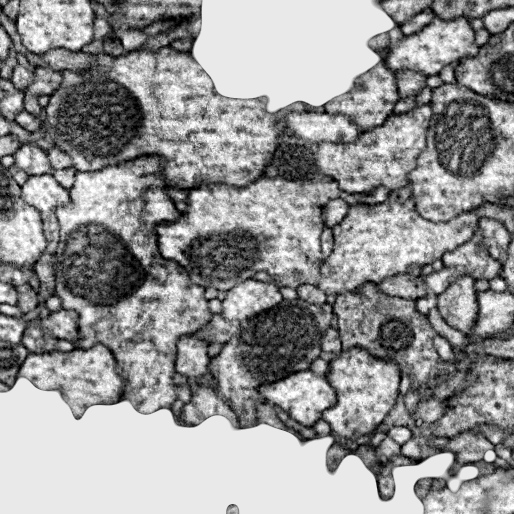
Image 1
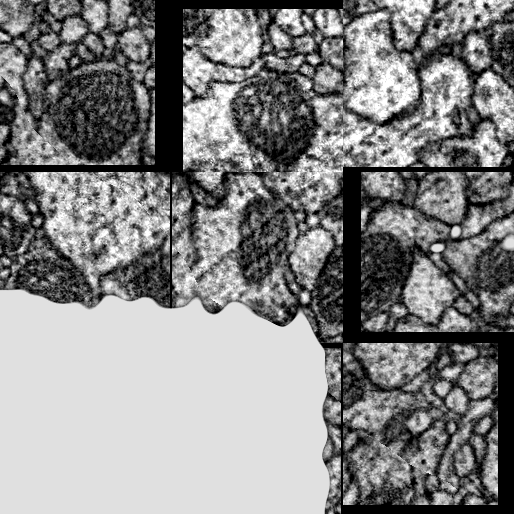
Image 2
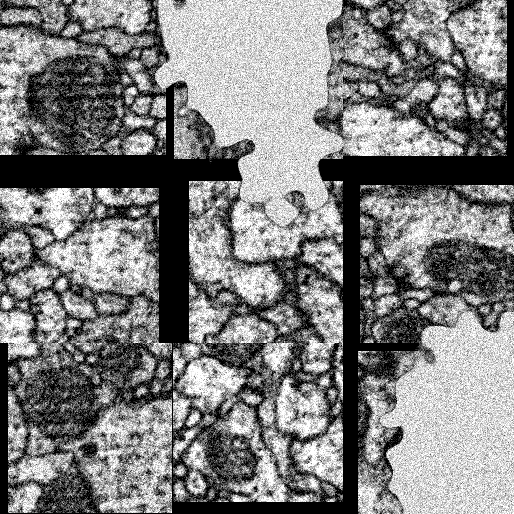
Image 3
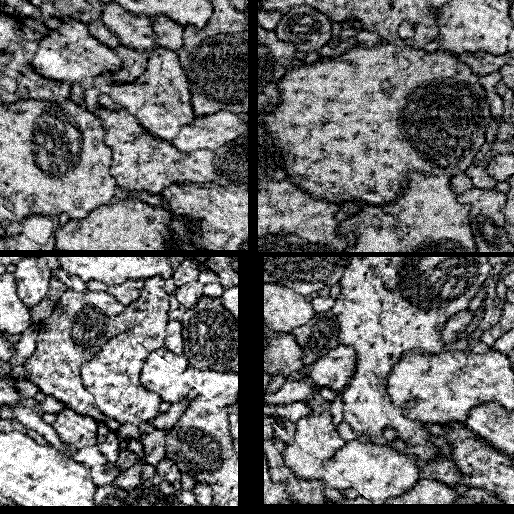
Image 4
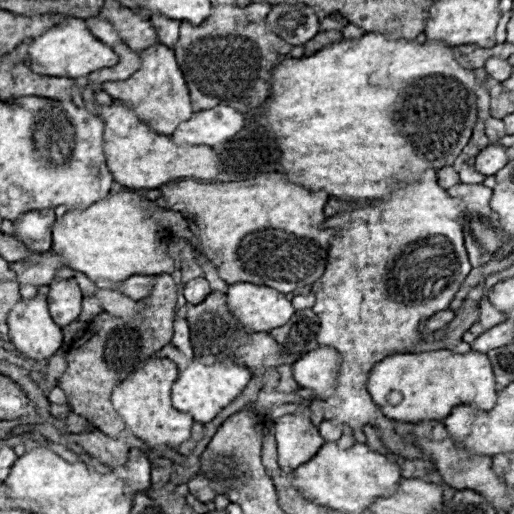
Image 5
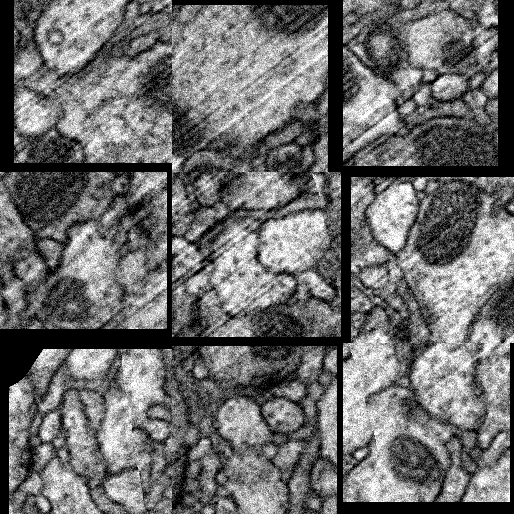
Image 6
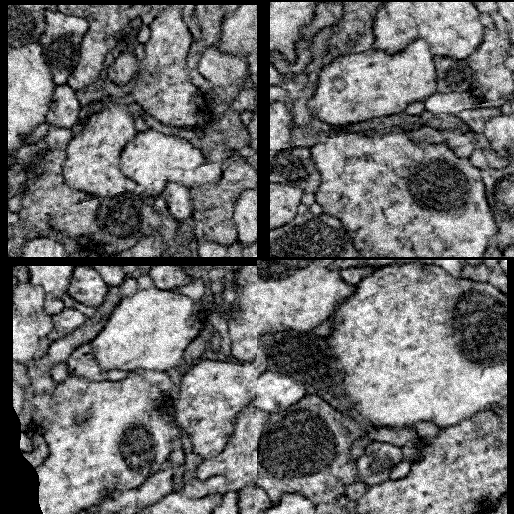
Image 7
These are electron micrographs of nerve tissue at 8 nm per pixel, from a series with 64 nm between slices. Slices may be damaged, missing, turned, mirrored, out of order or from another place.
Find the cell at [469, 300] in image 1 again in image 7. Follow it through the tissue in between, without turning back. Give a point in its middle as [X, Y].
[86, 287]

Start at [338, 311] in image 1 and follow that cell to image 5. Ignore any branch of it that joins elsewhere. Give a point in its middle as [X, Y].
[110, 349]

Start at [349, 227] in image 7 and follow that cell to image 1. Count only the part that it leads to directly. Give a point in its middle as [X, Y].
[109, 270]

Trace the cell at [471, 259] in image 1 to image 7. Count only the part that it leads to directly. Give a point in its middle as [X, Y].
[69, 320]

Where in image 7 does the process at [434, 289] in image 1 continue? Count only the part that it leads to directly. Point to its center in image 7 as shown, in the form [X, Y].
[149, 246]

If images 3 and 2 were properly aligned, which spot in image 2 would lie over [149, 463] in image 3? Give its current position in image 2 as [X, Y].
[103, 194]

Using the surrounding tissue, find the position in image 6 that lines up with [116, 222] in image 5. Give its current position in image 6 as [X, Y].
[375, 362]

